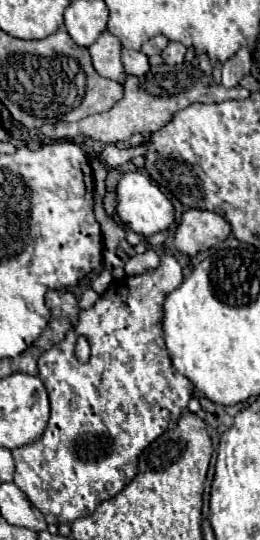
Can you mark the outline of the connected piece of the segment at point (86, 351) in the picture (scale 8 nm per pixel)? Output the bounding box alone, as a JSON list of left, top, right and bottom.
[75,336,90,363]

